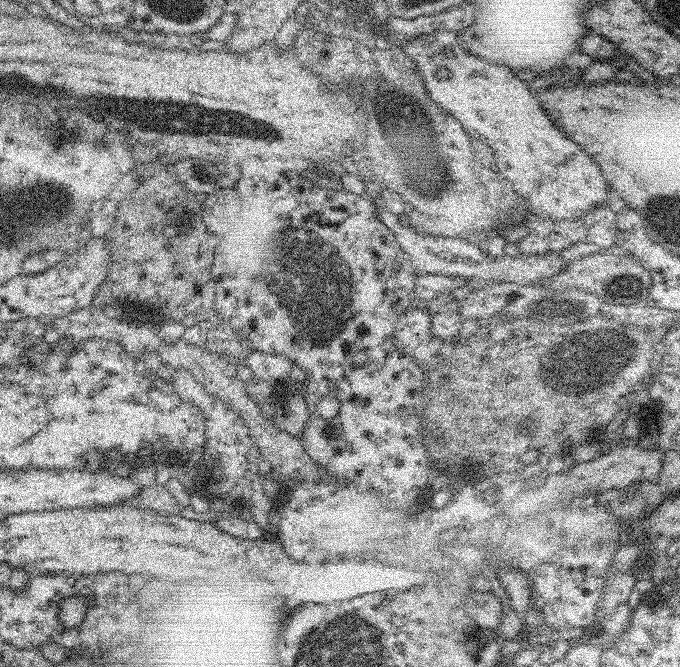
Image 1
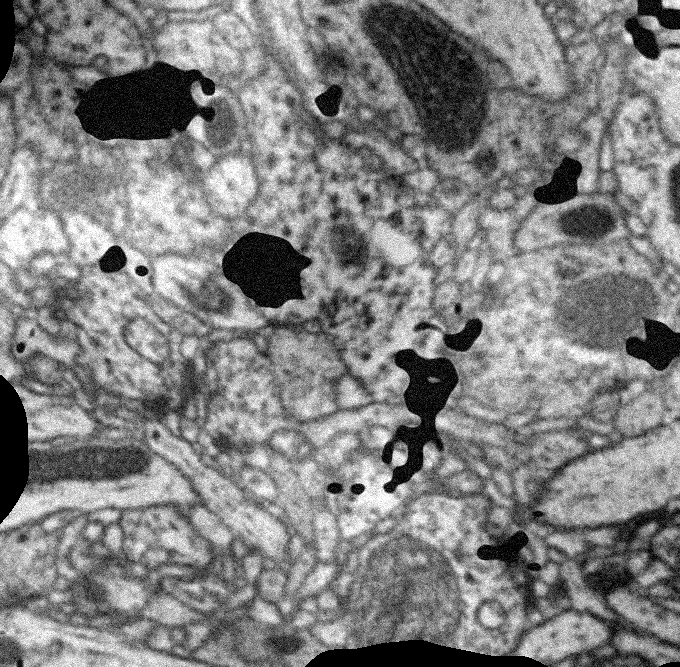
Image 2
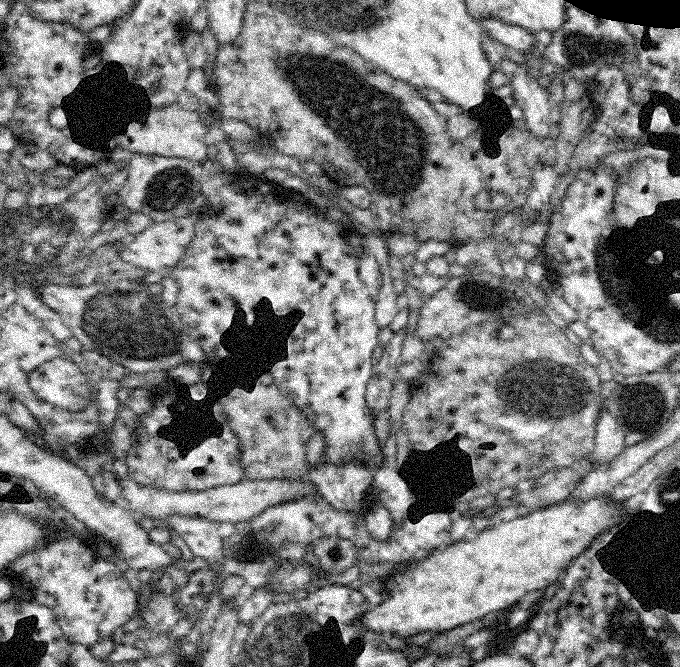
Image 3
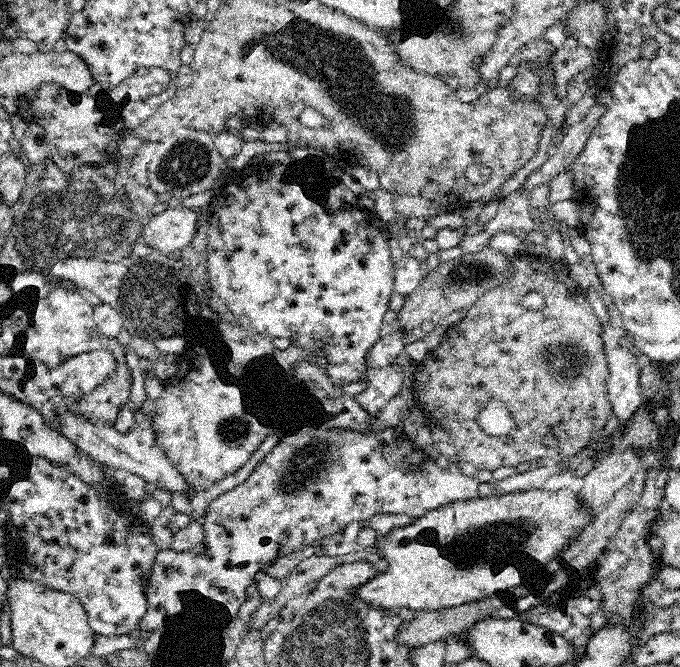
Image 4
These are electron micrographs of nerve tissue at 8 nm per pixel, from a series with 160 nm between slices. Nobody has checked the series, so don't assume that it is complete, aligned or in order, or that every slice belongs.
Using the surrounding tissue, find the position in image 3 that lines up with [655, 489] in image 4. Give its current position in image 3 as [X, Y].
[620, 505]

